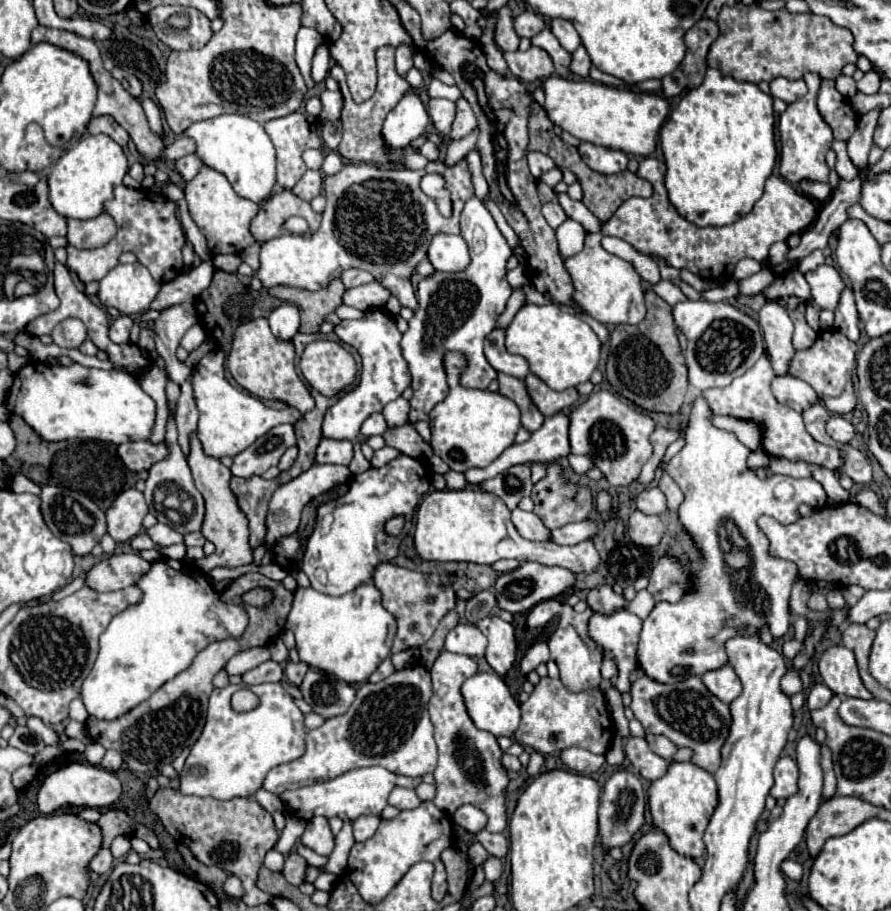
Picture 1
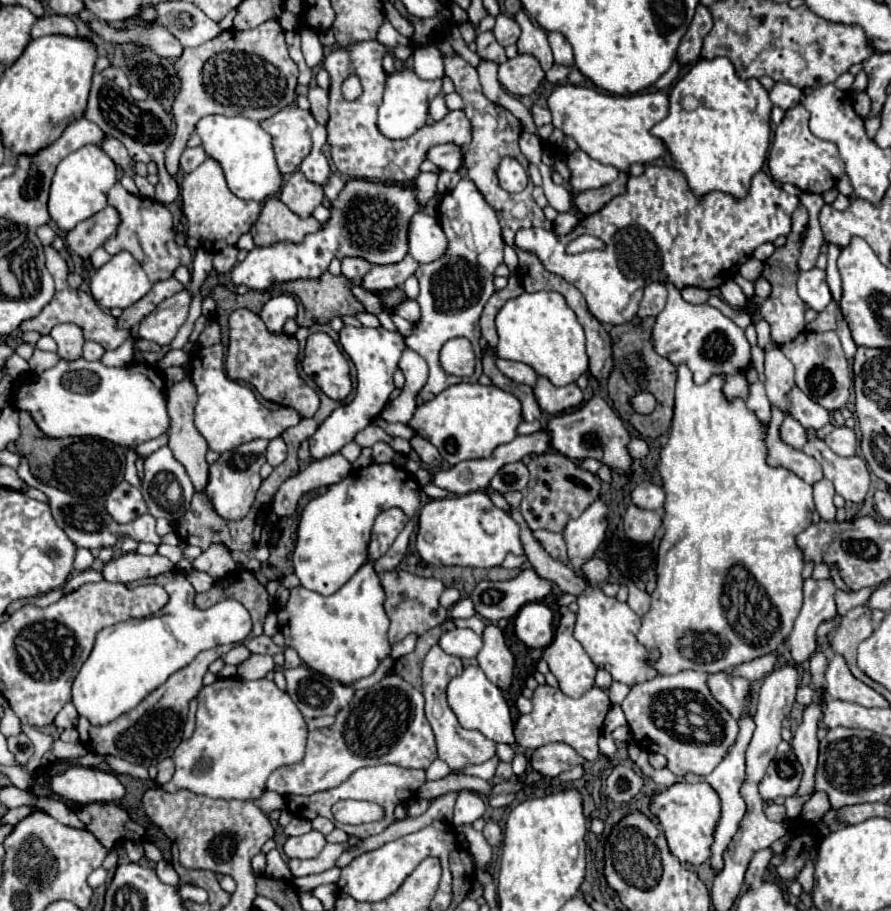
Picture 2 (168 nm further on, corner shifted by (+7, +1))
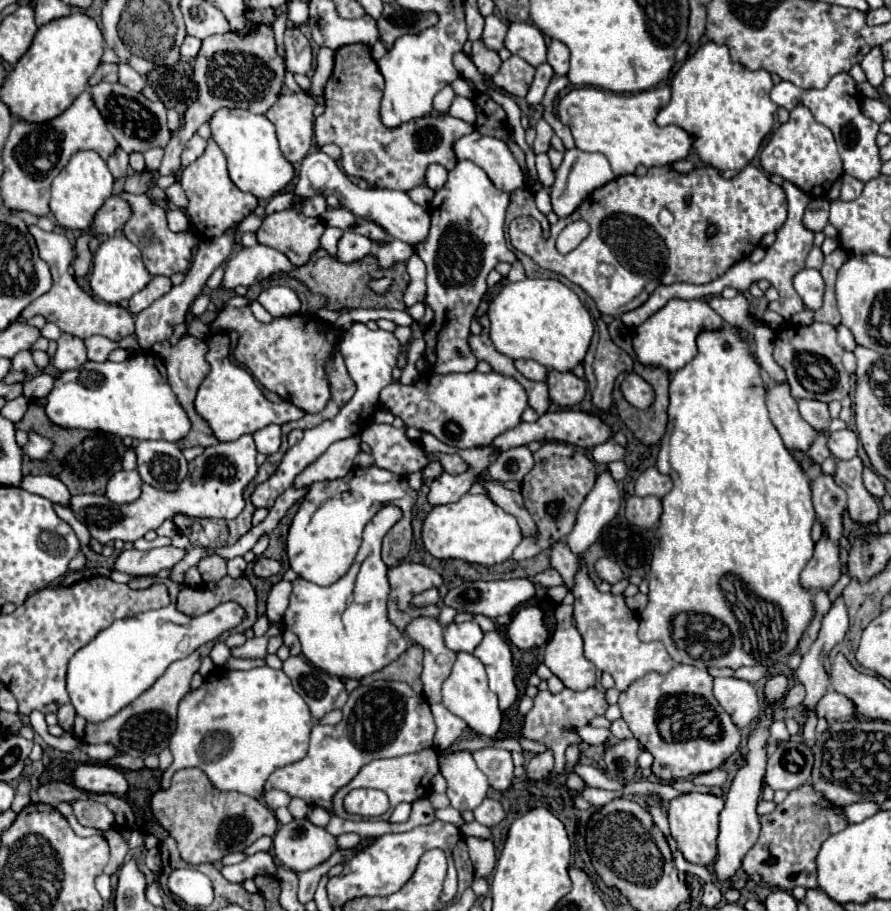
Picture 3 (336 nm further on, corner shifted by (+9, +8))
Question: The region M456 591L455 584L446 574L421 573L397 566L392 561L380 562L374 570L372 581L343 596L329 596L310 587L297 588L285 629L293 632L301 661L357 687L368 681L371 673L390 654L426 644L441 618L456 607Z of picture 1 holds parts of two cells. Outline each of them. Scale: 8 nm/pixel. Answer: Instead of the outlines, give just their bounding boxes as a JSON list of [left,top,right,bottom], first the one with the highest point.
[[372,561,457,653],[285,581,397,687]]

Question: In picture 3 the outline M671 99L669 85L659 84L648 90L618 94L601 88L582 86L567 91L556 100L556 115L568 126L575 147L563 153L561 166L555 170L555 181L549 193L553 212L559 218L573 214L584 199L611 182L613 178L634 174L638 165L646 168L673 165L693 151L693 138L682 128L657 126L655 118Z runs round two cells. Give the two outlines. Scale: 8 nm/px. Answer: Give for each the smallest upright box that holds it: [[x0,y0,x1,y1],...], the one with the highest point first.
[[556,84,693,177],[549,147,617,218]]

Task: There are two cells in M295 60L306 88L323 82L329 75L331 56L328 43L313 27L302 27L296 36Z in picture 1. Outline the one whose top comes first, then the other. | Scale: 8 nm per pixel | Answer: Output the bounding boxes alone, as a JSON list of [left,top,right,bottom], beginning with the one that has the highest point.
[[295,27,325,88],[311,43,331,84]]

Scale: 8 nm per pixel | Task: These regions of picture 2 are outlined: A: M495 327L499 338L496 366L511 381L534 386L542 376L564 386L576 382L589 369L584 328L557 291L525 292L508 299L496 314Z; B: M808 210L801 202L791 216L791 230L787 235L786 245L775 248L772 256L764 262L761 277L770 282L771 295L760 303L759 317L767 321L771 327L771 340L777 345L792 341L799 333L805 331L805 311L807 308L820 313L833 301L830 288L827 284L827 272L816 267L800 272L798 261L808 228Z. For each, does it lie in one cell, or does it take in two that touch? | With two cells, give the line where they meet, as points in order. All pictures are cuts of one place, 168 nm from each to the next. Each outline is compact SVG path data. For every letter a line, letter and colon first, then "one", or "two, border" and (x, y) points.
A: two, border (497, 358), (525, 362), (538, 375)
B: two, border (801, 272), (797, 276), (796, 291), (807, 307)

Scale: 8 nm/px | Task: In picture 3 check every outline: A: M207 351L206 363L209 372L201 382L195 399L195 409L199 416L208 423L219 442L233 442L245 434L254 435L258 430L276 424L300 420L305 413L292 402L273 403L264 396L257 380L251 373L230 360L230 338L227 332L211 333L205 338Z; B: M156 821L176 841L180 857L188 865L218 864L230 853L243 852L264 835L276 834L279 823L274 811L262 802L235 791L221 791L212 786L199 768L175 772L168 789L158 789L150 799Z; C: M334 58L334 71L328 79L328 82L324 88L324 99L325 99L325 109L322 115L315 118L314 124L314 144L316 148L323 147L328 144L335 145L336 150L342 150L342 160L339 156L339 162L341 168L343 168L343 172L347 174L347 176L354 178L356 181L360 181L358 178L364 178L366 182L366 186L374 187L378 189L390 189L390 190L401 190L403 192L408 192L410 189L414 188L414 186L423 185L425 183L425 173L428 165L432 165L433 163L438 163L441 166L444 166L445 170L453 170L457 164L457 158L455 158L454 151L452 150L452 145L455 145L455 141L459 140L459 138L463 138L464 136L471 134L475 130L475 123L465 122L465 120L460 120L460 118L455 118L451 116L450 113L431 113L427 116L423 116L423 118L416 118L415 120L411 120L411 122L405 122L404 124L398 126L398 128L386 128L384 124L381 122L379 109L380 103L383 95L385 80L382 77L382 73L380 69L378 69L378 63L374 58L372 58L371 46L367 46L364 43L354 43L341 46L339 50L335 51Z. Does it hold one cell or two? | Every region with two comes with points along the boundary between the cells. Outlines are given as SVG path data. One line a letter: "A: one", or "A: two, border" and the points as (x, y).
A: one
B: one
C: one

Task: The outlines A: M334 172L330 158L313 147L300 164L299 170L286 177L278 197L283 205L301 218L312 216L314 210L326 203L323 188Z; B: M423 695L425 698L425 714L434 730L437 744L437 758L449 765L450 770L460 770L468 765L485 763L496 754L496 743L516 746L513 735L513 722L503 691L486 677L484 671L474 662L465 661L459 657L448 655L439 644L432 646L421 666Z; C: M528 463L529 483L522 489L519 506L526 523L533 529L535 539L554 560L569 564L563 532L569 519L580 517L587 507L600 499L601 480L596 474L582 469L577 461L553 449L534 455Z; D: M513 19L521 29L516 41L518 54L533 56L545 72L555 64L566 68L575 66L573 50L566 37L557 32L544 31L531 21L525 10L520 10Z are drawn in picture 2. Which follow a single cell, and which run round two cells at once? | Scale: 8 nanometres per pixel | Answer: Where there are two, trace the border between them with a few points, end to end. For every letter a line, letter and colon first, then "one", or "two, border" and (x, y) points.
A: two, border (299, 169), (308, 180), (323, 187)
B: two, border (464, 664), (461, 671), (447, 684), (446, 702), (465, 728), (479, 730), (496, 742)
C: two, border (533, 530), (544, 529), (562, 534)
D: two, border (547, 32), (547, 40), (552, 59), (555, 63)

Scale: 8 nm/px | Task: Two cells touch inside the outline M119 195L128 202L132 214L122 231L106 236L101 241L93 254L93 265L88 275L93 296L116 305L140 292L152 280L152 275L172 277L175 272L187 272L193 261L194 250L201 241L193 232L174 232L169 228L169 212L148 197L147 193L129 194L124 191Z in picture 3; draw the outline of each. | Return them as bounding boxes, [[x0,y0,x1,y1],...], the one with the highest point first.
[[119,191,201,277],[88,231,152,305]]

